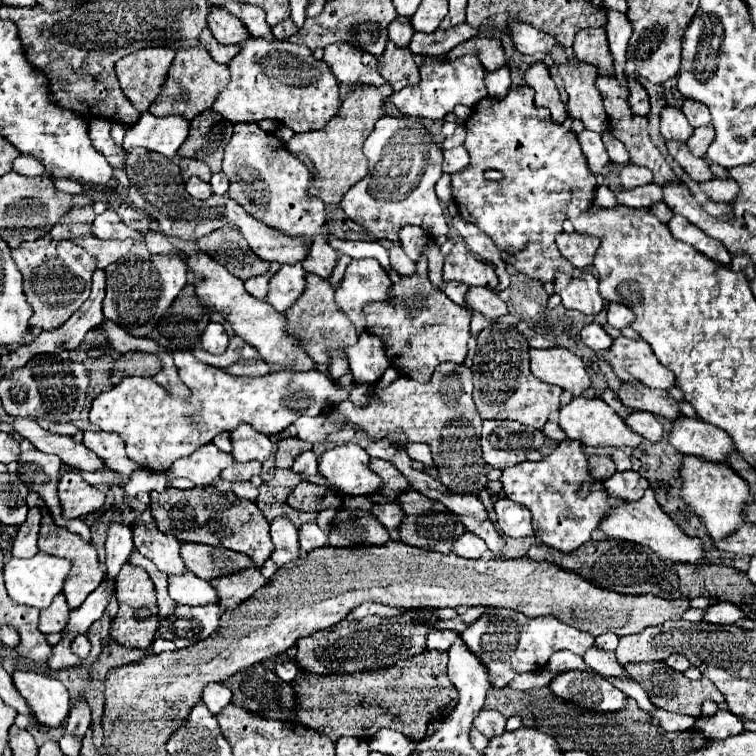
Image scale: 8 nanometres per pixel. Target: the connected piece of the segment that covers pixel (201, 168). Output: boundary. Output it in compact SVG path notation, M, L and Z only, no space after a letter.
M182 158L182 160L180 160L180 170L182 170L182 178L184 178L184 180L188 180L188 178L192 178L192 176L198 176L198 178L202 178L204 182L210 182L210 178L212 178L210 168L204 166L204 162L194 160L194 158Z

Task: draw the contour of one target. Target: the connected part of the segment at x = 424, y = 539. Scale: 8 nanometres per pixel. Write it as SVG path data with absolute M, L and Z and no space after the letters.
M404 490L398 496L398 504L404 510L404 520L398 526L398 534L400 534L400 540L408 546L418 546L424 550L436 550L440 554L450 554L456 538L466 532L466 528L460 524L456 514L450 514L446 506L418 494L416 490Z

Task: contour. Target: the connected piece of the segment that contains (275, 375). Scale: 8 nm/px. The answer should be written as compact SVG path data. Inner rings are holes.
M178 350L178 352L172 352L172 356L174 356L174 364L178 368L178 374L180 374L182 382L194 392L194 394L190 394L188 400L172 398L151 377L136 376L126 377L112 390L98 394L92 402L92 408L90 408L90 422L96 424L100 430L120 434L122 440L126 442L128 456L132 460L136 460L140 466L146 466L148 470L166 472L172 466L174 460L178 460L182 456L190 456L196 448L208 444L220 432L230 432L242 422L250 424L254 430L258 430L262 434L272 436L272 434L280 434L282 430L286 430L302 414L318 416L318 414L322 414L322 410L326 406L336 402L334 384L328 382L326 376L320 370L314 370L314 368L304 370L304 372L282 368L282 370L270 372L270 374L260 376L260 378L250 378L250 376L232 376L232 374L220 370L220 368L206 366L200 360L196 360L192 356L192 352Z

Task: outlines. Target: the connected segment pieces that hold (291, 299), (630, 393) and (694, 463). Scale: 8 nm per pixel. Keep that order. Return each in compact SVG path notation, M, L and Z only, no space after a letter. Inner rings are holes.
M302 264L280 266L280 270L270 278L266 302L272 304L274 310L284 312L300 298L304 288L306 288L306 280L304 280Z
M622 382L618 398L630 410L652 412L668 420L676 420L680 416L678 402L666 390L652 390L648 386L642 386L640 382Z
M682 458L680 464L682 478L682 500L684 506L696 514L712 540L722 540L732 534L744 522L746 504L754 502L748 484L726 464L726 462L706 462L704 458Z

